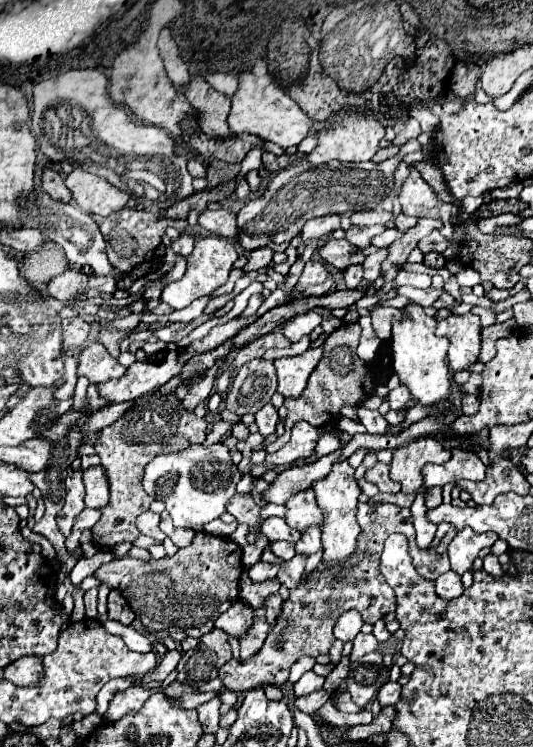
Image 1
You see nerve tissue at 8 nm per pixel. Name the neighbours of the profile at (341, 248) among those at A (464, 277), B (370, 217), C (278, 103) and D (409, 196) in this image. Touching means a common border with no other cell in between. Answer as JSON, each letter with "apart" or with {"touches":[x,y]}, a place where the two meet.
{"A":"apart","B":"apart","C":"apart","D":"apart"}

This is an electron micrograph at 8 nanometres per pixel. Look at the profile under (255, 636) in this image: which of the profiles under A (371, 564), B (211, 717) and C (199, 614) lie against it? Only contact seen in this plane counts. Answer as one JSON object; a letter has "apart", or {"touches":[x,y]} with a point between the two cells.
{"A":{"touches":[259,648]},"B":"apart","C":"apart"}

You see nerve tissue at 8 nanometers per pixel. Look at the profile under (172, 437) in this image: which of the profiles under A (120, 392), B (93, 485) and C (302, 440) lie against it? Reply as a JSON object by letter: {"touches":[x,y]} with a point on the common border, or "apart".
{"A":{"touches":[145,394]},"B":{"touches":[108,486]},"C":"apart"}

